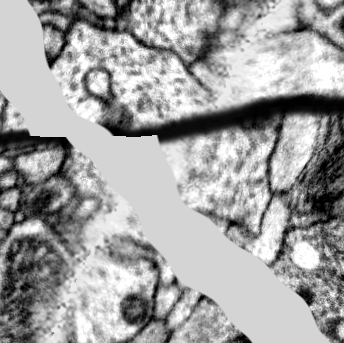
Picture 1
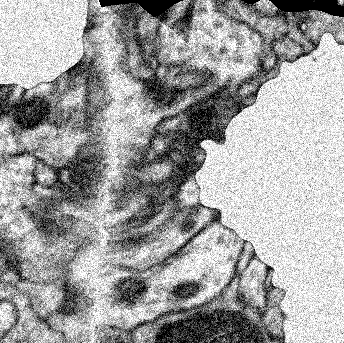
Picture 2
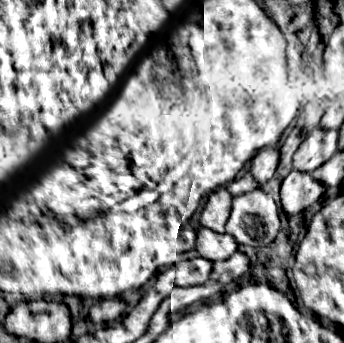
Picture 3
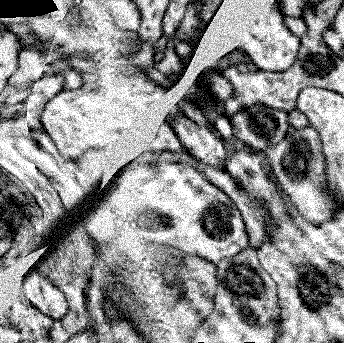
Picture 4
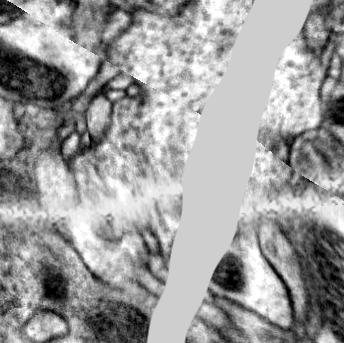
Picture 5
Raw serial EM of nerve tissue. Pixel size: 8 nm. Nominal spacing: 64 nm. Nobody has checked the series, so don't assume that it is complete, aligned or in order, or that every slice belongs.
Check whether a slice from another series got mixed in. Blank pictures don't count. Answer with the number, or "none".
3

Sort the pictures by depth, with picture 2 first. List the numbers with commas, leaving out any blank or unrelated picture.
2, 4, 1, 5

